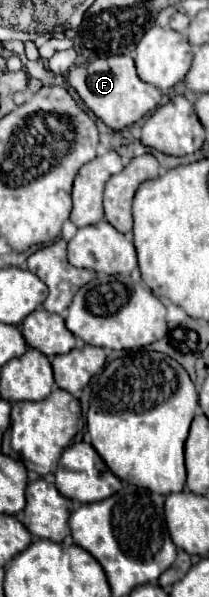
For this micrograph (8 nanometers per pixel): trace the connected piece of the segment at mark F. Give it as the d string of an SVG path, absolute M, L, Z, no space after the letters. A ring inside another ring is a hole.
M112 55L112 57L100 57L86 65L76 65L68 71L66 83L80 95L84 105L110 129L120 131L136 121L140 121L144 115L158 109L162 101L160 89L154 85L144 83L134 67L134 59L130 55Z

